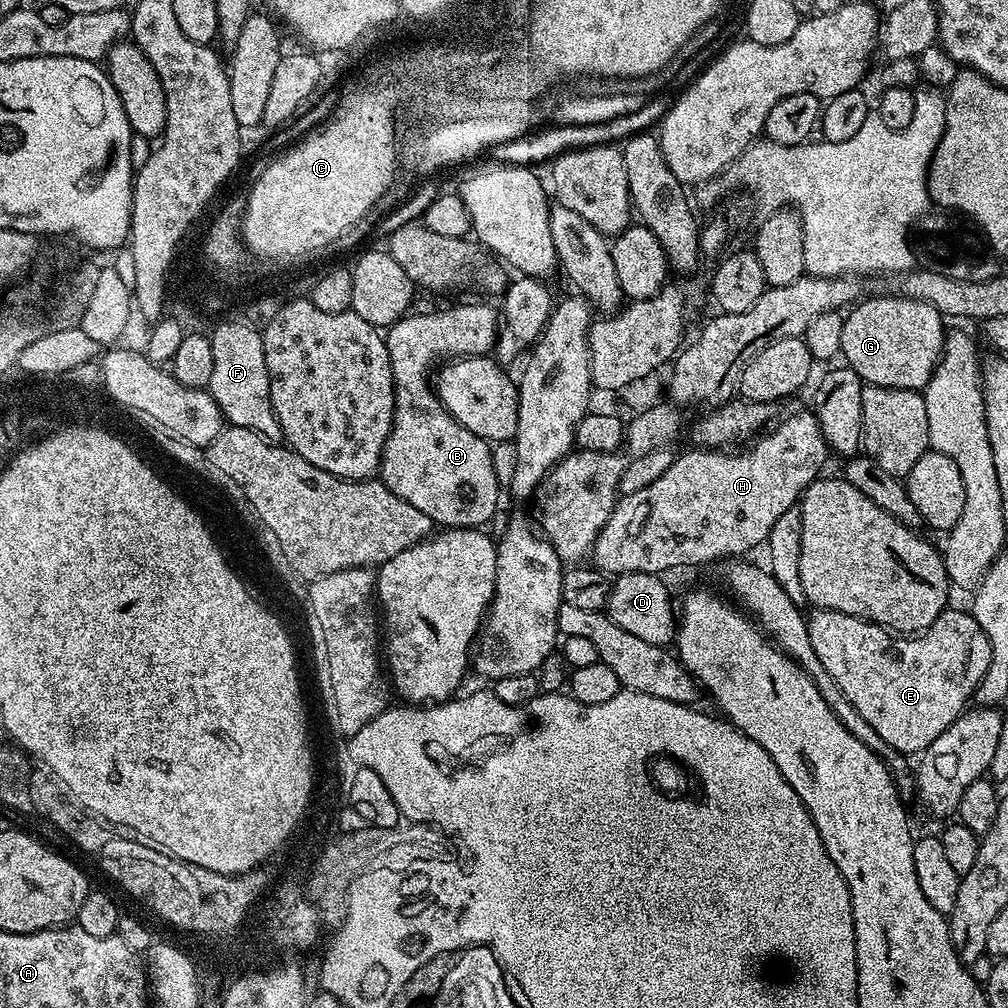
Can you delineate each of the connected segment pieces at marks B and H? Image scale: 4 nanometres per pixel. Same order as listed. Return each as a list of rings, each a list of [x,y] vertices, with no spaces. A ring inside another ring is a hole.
[[[456,304],[442,312],[412,315],[404,315],[386,332],[394,378],[394,418],[378,476],[398,498],[422,510],[433,525],[480,528],[495,514],[502,492],[494,478],[492,450],[489,441],[470,434],[447,412],[436,395],[433,376],[437,365],[449,358],[491,353],[502,320],[488,304]]]
[[[815,411],[796,412],[786,417],[773,432],[767,432],[751,441],[752,448],[713,450],[693,447],[693,452],[677,455],[670,470],[666,470],[662,478],[650,482],[646,490],[638,490],[629,496],[621,495],[606,526],[602,526],[594,542],[590,553],[591,563],[604,574],[665,574],[671,568],[688,568],[691,564],[708,564],[711,560],[724,562],[729,558],[744,558],[749,555],[751,548],[759,544],[761,547],[778,518],[786,510],[797,507],[804,491],[823,473],[820,471],[830,457],[830,449],[824,441],[820,423],[816,421]]]

